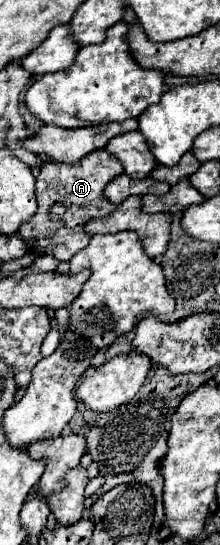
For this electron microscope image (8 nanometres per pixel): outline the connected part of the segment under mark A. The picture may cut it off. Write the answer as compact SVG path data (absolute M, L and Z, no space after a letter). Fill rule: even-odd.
M96 150L96 152L88 154L84 160L76 162L76 164L44 162L44 166L40 168L40 174L36 178L38 212L28 222L24 222L20 226L20 236L26 242L26 246L30 248L30 252L50 254L58 260L70 260L76 252L80 252L90 240L90 236L84 234L84 230L82 230L84 222L88 222L90 218L108 216L110 212L116 210L116 206L110 204L102 196L102 190L110 180L114 180L122 172L124 172L122 164L112 154L108 154L106 150ZM54 202L62 202L68 208L64 218L58 220L58 222L52 222L48 218L48 208Z

